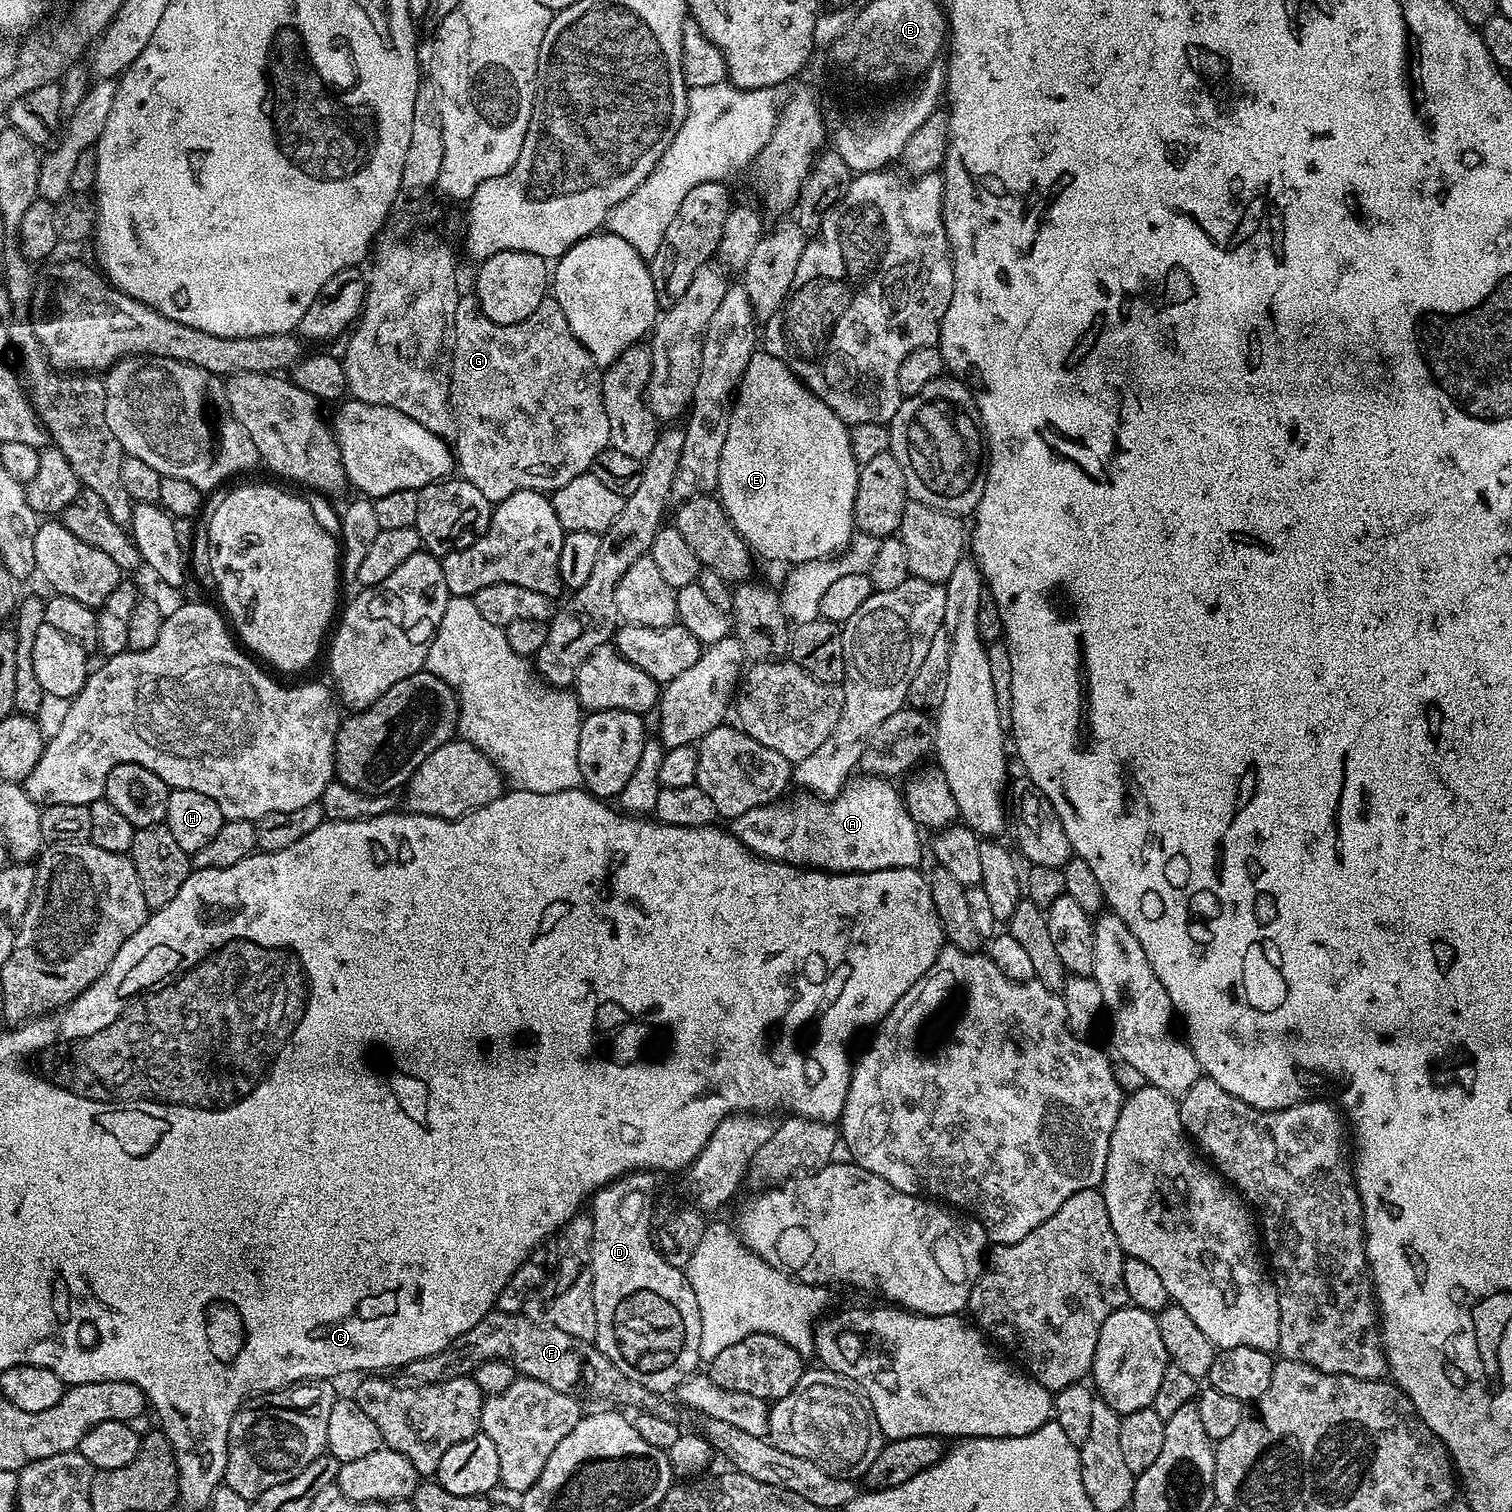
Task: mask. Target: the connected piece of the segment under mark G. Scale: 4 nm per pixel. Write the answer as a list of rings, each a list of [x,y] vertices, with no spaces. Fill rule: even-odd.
[[[474,294],[461,295],[458,302],[458,310],[454,314],[456,323],[456,345],[452,351],[452,381],[450,382],[450,394],[448,399],[452,402],[452,413],[456,419],[456,435],[454,437],[454,460],[458,465],[458,472],[463,479],[468,480],[474,486],[478,486],[482,498],[499,502],[510,498],[518,490],[534,490],[551,494],[556,489],[566,486],[570,478],[578,478],[583,472],[589,471],[592,463],[598,458],[603,448],[609,447],[610,418],[606,418],[606,406],[602,398],[602,368],[594,362],[592,355],[574,338],[574,330],[570,330],[570,322],[566,322],[566,314],[562,314],[562,306],[551,298],[545,298],[526,318],[517,324],[499,324],[490,322],[480,312],[480,303]]]

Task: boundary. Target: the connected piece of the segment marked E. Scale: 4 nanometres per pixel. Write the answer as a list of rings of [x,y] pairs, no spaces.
[[[758,350],[750,358],[750,366],[746,366],[746,374],[742,378],[740,388],[736,391],[736,398],[730,414],[730,430],[726,434],[726,446],[722,446],[722,458],[718,462],[718,499],[724,508],[724,513],[736,527],[736,533],[747,542],[757,557],[765,556],[768,560],[785,560],[788,566],[810,562],[814,559],[829,559],[843,553],[852,540],[854,533],[854,498],[858,490],[860,465],[854,458],[854,450],[850,446],[850,428],[816,397],[801,380],[792,373],[790,366],[768,352]]]

